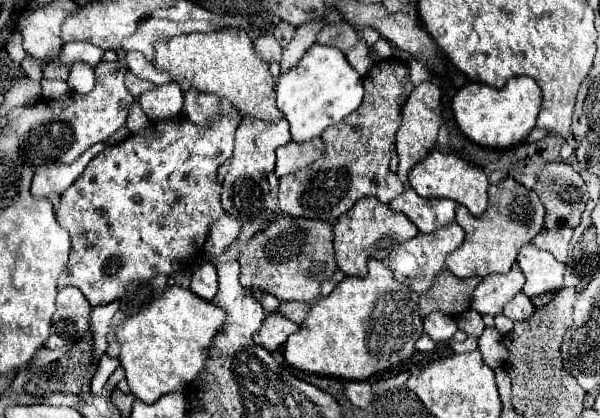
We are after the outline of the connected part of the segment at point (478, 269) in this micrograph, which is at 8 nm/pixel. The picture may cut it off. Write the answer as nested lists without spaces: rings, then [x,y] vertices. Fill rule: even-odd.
[[[504,178],[498,184],[492,184],[488,188],[488,210],[484,216],[470,216],[470,212],[464,206],[456,208],[456,222],[464,228],[466,238],[464,244],[454,250],[446,258],[446,268],[456,274],[458,278],[468,278],[468,276],[490,276],[498,272],[508,272],[512,264],[516,262],[518,250],[532,242],[534,236],[542,230],[544,226],[544,206],[538,200],[538,196],[518,184],[514,178]]]

